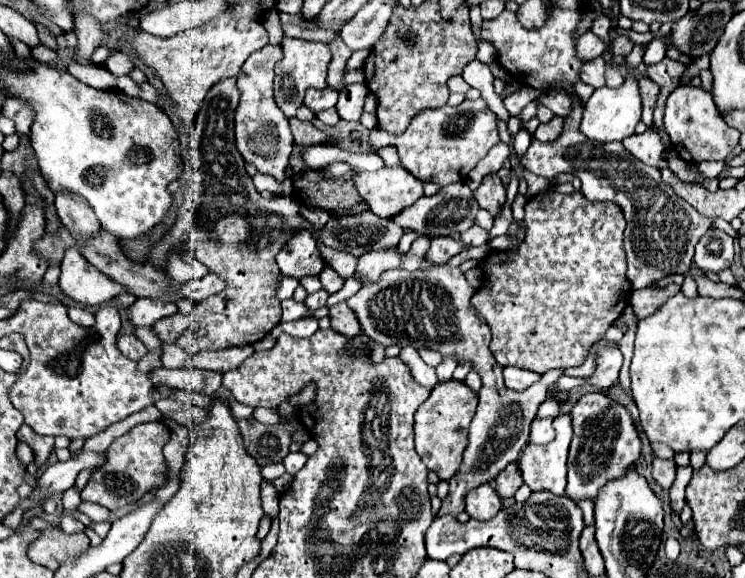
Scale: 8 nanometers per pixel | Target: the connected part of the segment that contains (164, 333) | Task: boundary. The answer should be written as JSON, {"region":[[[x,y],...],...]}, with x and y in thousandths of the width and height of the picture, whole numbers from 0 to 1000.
{"region":[[[234,543],[231,550],[217,550],[207,561],[207,574],[217,592],[234,592],[260,554],[260,543]]]}

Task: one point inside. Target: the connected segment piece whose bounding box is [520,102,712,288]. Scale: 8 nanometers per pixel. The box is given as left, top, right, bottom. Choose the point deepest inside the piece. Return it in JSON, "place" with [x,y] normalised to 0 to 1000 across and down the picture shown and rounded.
{"place":[895,394]}

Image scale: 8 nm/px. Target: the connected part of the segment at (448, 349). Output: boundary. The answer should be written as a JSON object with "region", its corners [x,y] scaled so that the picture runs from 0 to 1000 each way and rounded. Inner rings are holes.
{"region":[[[588,460],[580,467],[556,467],[556,471],[534,464],[534,467],[521,467],[521,474],[510,481],[510,488],[499,495],[486,495],[472,516],[464,519],[464,526],[478,543],[486,574],[497,581],[502,592],[513,599],[537,595],[537,602],[553,599],[558,606],[564,602],[588,606],[596,619],[599,616],[612,619],[615,630],[628,626],[634,633],[634,644],[639,644],[647,654],[647,675],[642,682],[644,696],[628,751],[631,768],[623,779],[615,817],[601,830],[604,851],[593,865],[588,893],[596,889],[615,893],[617,886],[623,886],[626,879],[623,862],[634,844],[660,834],[668,824],[668,817],[677,813],[679,803],[695,796],[701,772],[709,768],[711,709],[719,709],[719,702],[730,696],[736,668],[754,651],[754,640],[738,640],[706,678],[682,675],[674,657],[674,637],[666,630],[660,609],[655,606],[658,592],[655,561],[642,547],[642,540],[631,526],[636,505],[639,502],[626,488],[617,464]],[[693,689],[717,689],[717,692],[693,696]]]}

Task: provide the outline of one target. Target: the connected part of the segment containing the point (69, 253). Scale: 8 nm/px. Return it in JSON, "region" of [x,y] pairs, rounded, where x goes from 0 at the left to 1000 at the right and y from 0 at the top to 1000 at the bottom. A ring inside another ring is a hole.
{"region":[[[102,426],[91,429],[83,446],[81,498],[97,519],[113,529],[140,526],[156,516],[158,509],[172,505],[164,491],[150,488],[142,474],[137,474],[129,460],[123,460]]]}

